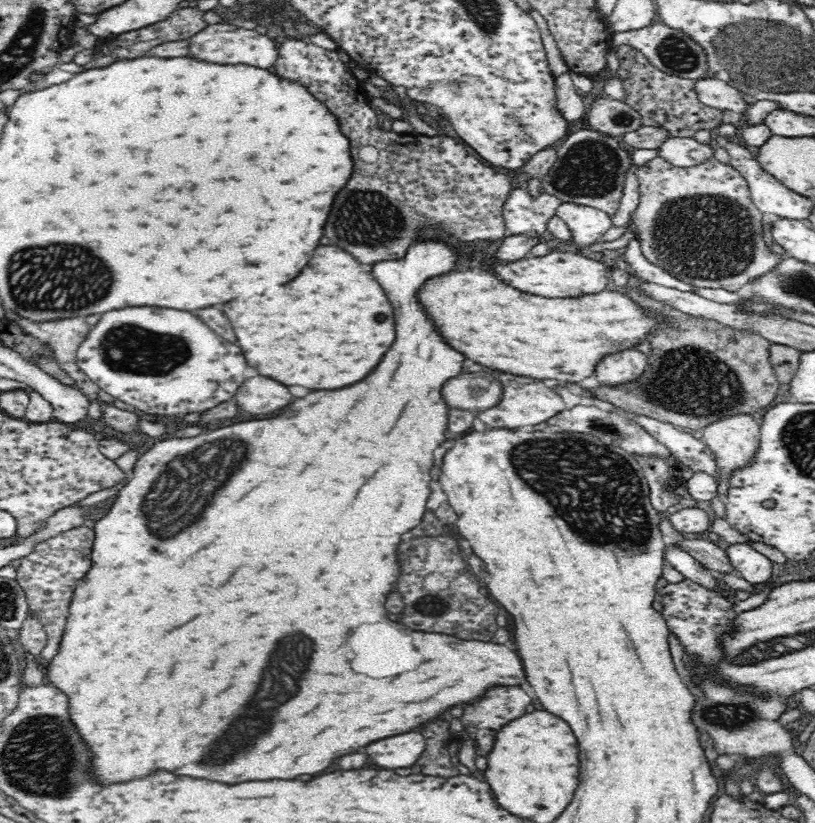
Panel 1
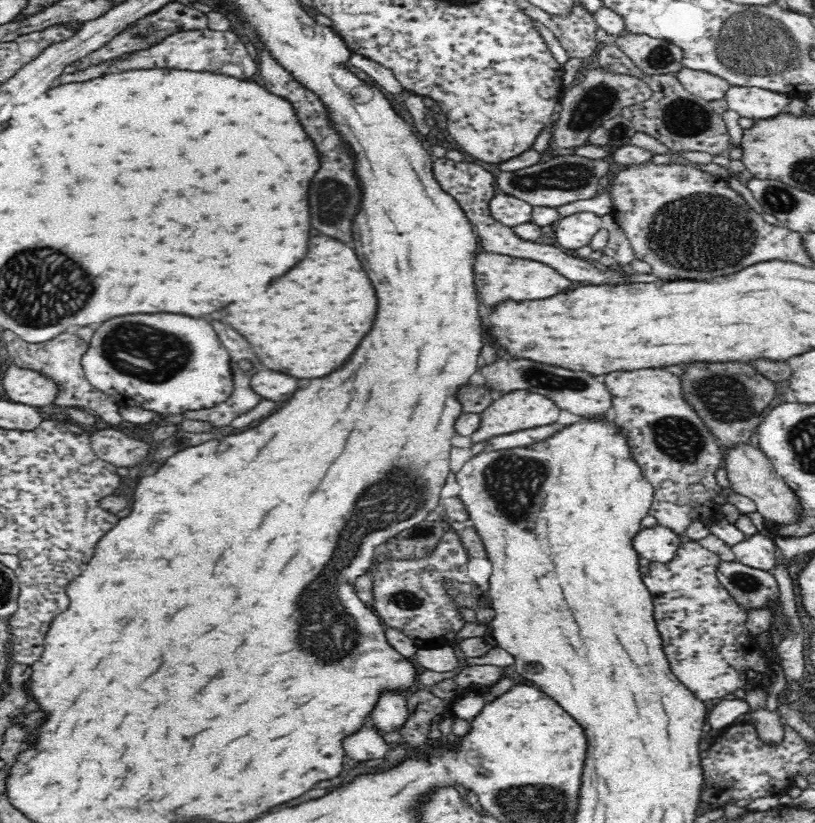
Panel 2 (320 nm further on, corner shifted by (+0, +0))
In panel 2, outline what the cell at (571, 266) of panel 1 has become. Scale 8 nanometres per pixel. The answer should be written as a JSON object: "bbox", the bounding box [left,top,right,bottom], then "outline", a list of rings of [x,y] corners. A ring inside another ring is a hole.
{"bbox":[474,251,573,304],"outline":[[[483,251],[477,254],[474,264],[474,282],[478,288],[478,294],[484,298],[484,302],[496,304],[498,300],[536,300],[536,298],[550,298],[556,294],[565,293],[573,281],[559,274],[557,270],[548,264],[536,260],[526,260],[503,254],[488,253]]]}

